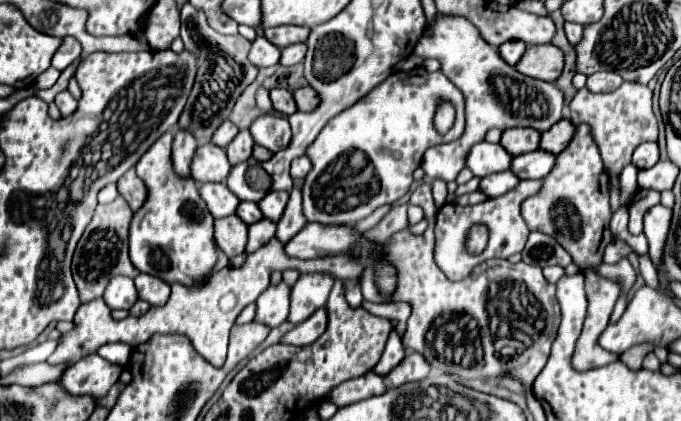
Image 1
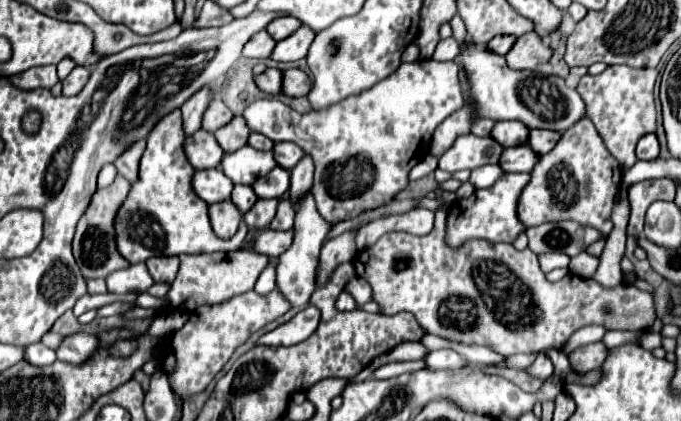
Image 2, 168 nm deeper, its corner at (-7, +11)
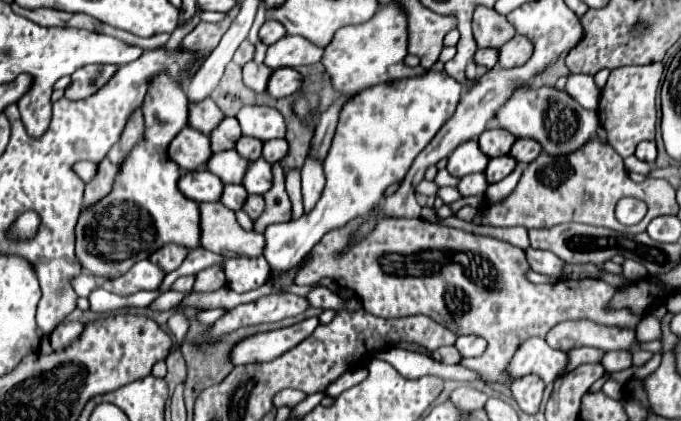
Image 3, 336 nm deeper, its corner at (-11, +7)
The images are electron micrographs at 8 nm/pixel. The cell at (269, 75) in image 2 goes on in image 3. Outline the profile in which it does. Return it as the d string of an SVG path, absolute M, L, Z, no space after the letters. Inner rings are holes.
M249 61L243 67L243 81L249 89L253 89L257 93L265 93L271 73L273 73L273 69L269 69L267 65L257 65L255 61Z

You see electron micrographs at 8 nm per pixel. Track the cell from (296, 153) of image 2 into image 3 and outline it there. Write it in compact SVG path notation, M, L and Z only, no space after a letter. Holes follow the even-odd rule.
M271 139L263 143L263 159L269 163L279 163L289 153L289 145L285 139Z

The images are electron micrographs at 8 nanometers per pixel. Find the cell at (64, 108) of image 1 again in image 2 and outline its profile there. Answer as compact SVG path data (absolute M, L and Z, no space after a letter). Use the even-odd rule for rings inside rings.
M75 67L63 81L63 95L77 95L89 81L89 75L91 75L89 67Z

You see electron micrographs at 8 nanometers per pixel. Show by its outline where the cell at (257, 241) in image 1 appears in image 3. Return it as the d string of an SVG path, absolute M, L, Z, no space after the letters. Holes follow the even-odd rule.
M249 195L247 201L245 201L245 205L243 205L243 211L245 211L253 221L257 221L257 219L261 217L261 213L263 213L263 205L265 205L265 201L263 201L261 195Z

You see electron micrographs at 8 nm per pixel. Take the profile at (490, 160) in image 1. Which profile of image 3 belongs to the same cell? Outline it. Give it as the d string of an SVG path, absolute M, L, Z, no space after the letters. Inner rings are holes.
M475 139L465 141L463 145L459 145L447 161L447 171L455 177L465 177L469 173L477 173L477 171L485 171L489 163L489 157L479 149L479 143Z

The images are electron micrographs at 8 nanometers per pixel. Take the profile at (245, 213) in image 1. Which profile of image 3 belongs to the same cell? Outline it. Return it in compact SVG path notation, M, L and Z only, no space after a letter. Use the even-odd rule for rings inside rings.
M225 185L221 203L233 211L239 211L243 207L243 201L247 201L247 191L243 185Z

